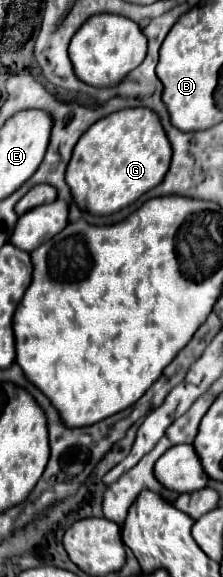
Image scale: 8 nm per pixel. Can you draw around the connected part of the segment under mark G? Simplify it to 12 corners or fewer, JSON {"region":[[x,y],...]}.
{"region":[[149,108],[95,122],[67,184],[113,214],[155,188],[171,144]]}

